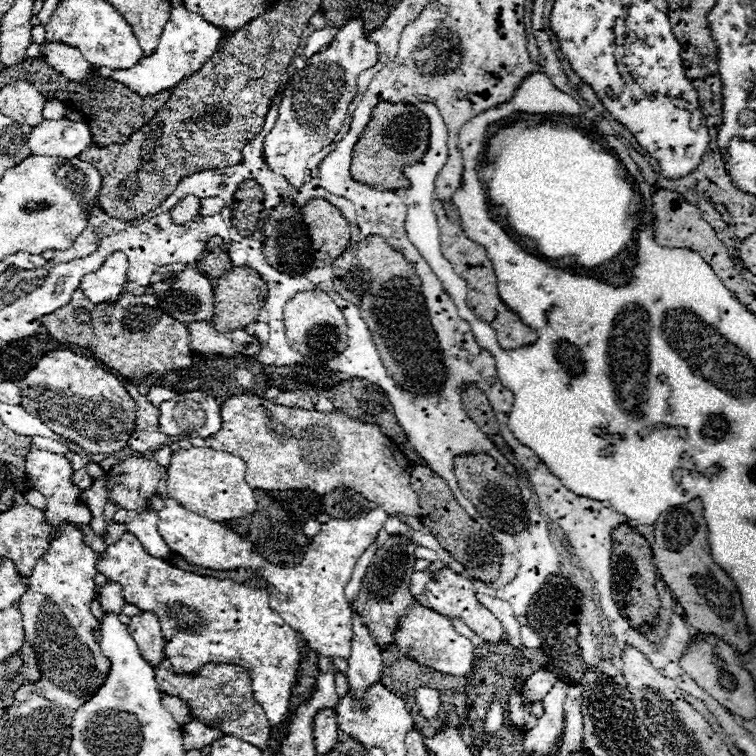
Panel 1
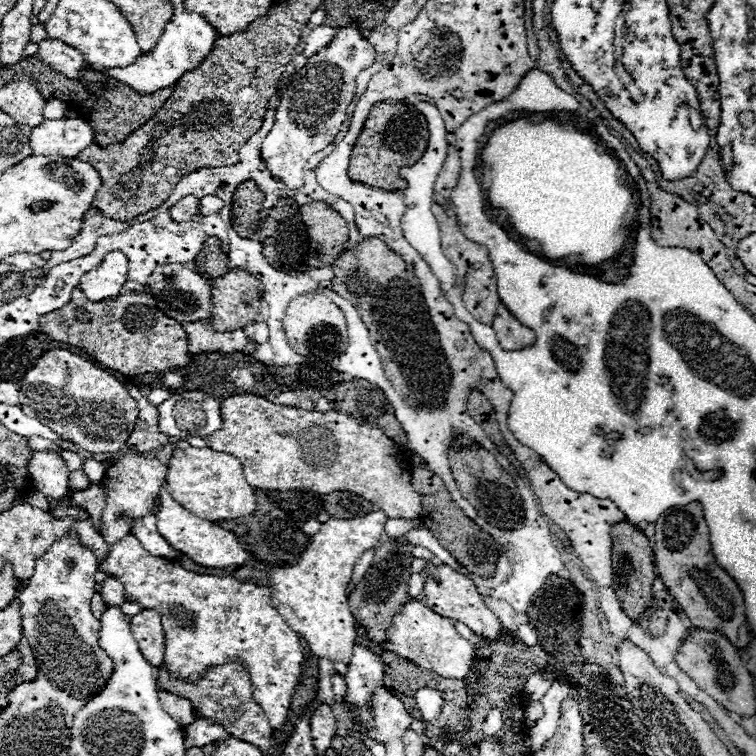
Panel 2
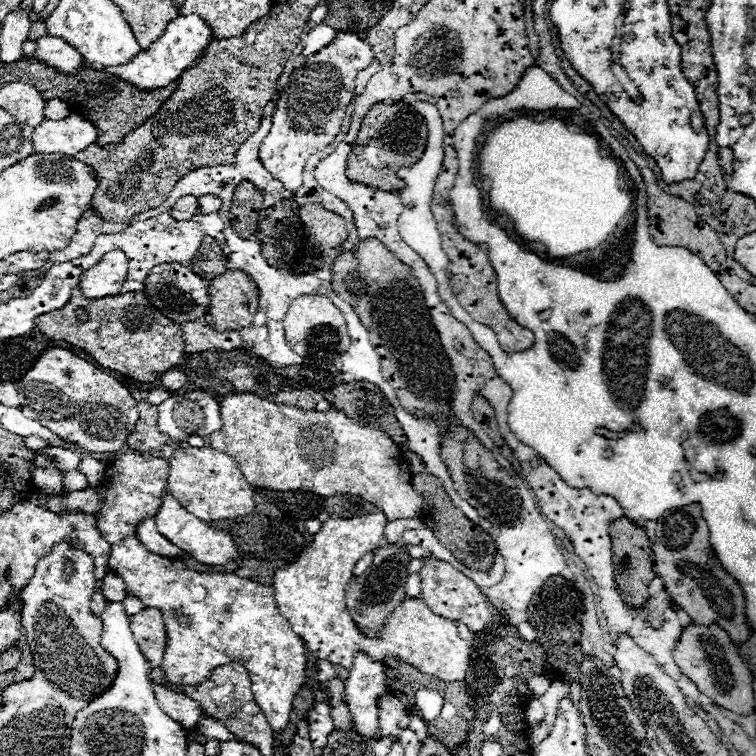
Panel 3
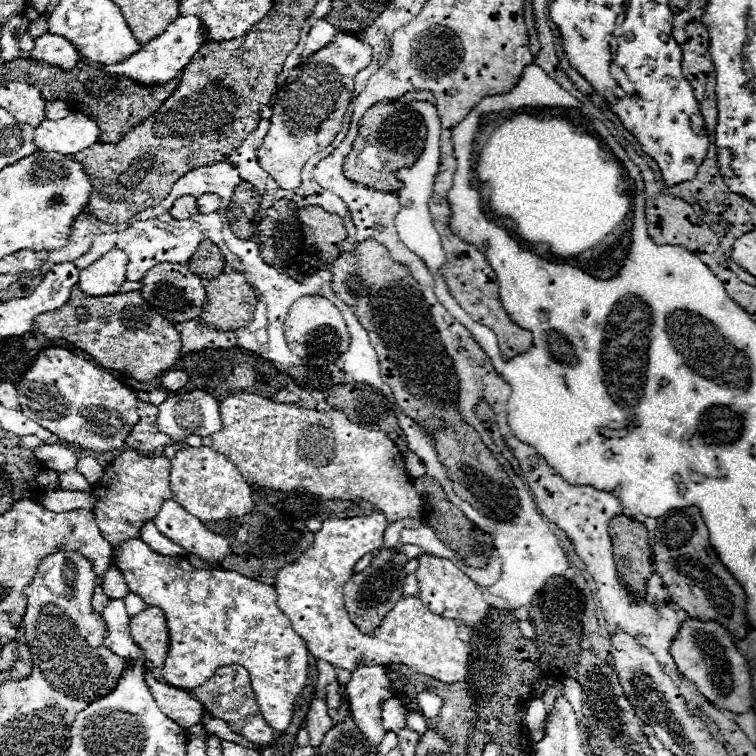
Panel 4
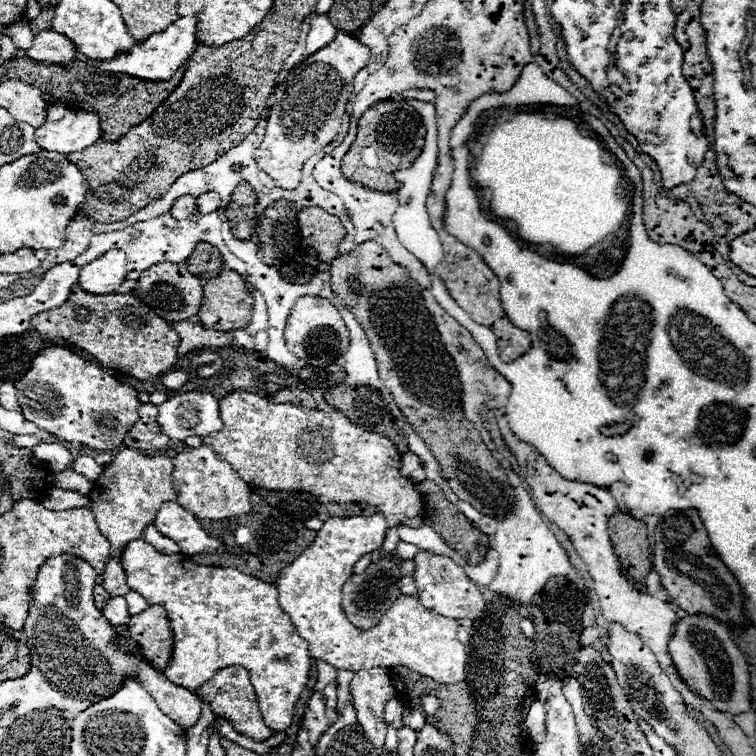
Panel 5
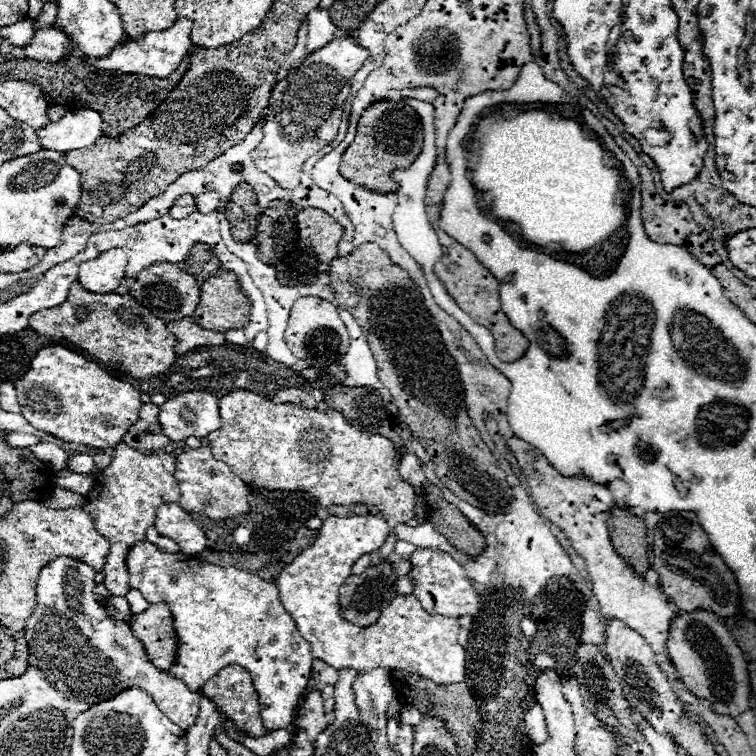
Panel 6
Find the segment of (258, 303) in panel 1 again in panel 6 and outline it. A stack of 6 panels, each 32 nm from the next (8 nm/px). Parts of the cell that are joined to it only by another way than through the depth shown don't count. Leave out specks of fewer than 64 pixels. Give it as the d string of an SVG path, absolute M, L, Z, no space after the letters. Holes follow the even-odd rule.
M220 272L200 286L200 306L194 310L192 320L208 330L226 332L244 328L248 324L250 302L244 298L232 272Z

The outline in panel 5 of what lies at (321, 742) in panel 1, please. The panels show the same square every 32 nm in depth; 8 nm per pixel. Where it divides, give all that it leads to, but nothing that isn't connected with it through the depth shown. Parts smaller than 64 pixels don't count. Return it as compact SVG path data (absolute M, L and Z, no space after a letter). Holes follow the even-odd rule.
M312 692L308 704L306 704L306 712L302 716L300 726L304 726L308 730L310 742L312 746L318 742L320 734L330 726L328 718L326 718L326 706L324 706L324 698L318 692Z

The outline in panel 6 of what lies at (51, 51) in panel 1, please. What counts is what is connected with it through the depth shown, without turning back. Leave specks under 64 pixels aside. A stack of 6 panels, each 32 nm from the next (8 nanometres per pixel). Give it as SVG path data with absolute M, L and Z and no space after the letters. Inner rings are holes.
M50 26L50 28L42 28L42 30L34 32L32 42L28 46L24 46L22 50L28 58L40 58L40 60L56 62L70 52L70 48L66 48L64 40L66 40L66 34L60 32L58 28Z

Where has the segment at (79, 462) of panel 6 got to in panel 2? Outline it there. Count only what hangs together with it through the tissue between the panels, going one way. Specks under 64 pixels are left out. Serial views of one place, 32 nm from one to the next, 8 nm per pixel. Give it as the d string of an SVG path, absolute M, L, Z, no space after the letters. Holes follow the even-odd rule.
M84 458L84 462L82 462L82 472L88 476L88 480L90 480L92 484L98 484L98 482L104 478L106 468L104 468L102 462L96 462L94 458Z

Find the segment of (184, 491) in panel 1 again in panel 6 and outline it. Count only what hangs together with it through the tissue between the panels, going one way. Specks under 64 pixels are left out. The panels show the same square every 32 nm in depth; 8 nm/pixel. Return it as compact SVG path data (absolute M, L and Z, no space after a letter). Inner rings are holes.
M208 446L198 448L198 450L186 448L182 454L178 454L174 478L178 480L178 488L182 494L178 504L186 512L198 512L200 516L206 516L212 520L222 520L222 518L240 516L250 510L250 504L248 504L250 488L234 472L230 472L228 464L216 460Z

